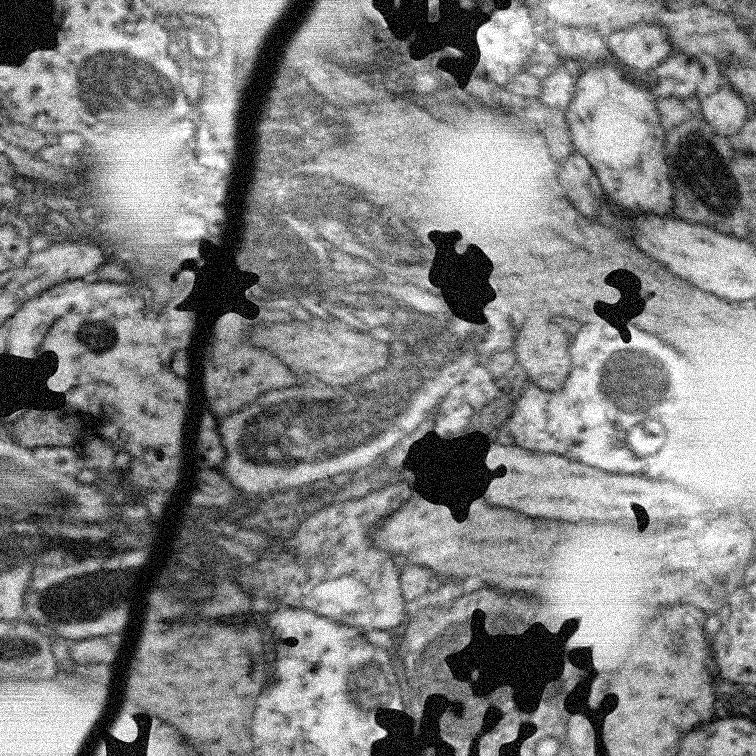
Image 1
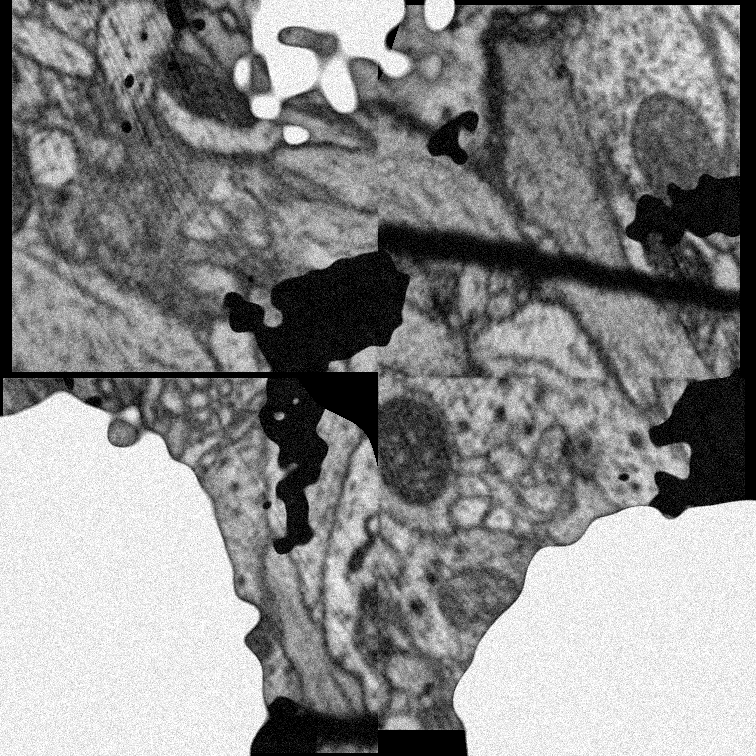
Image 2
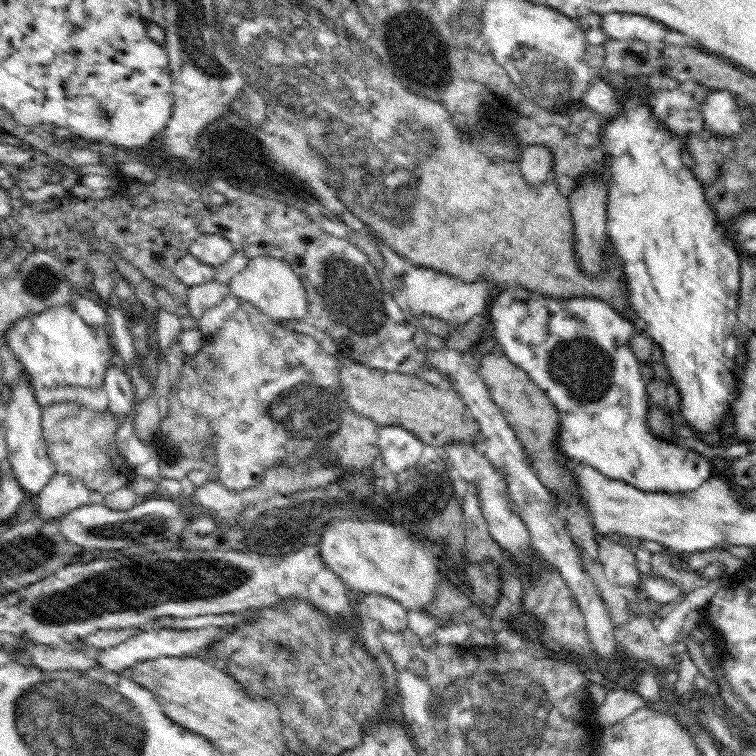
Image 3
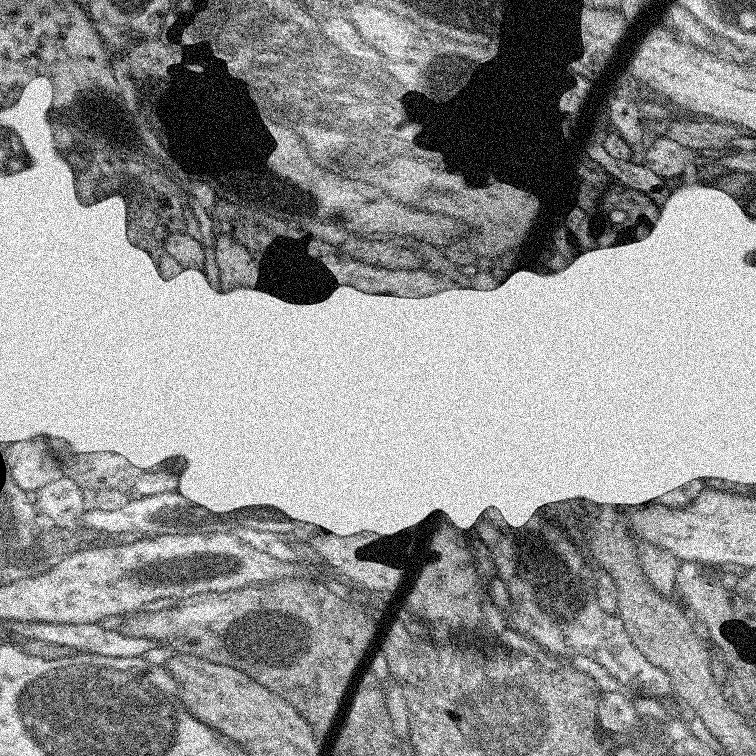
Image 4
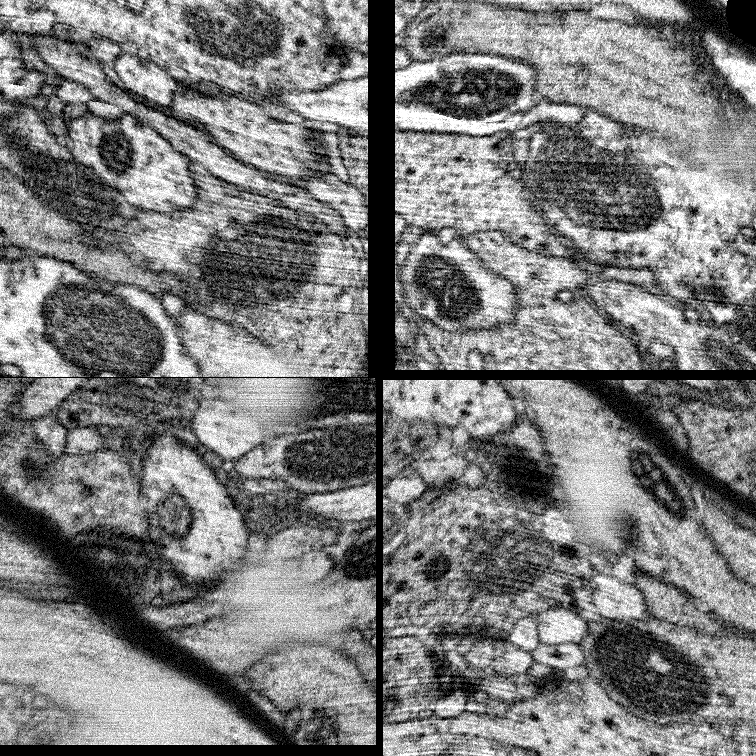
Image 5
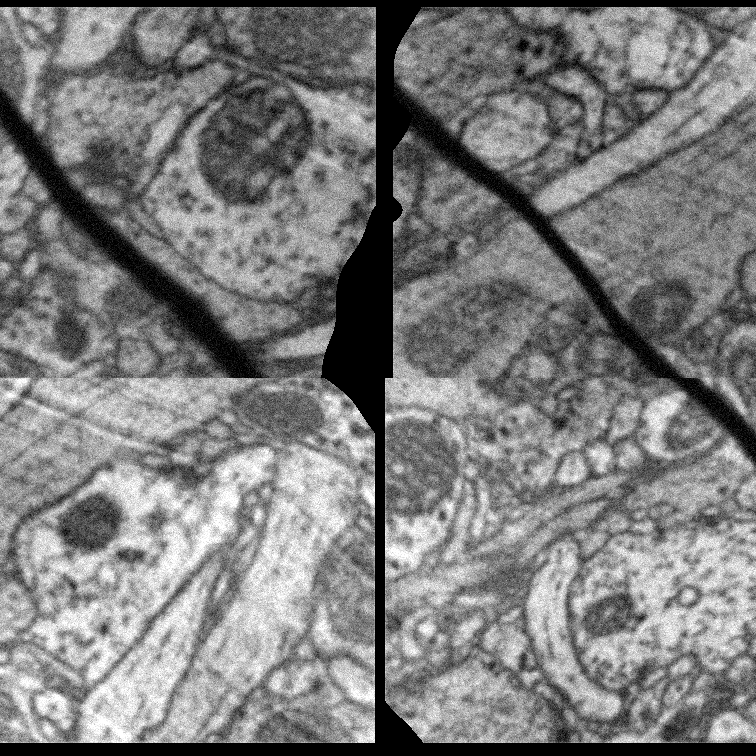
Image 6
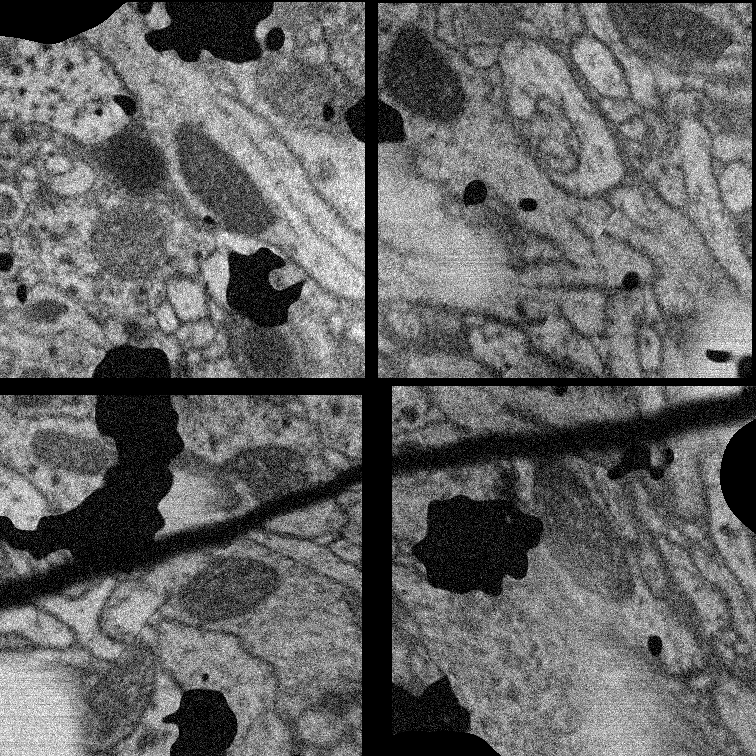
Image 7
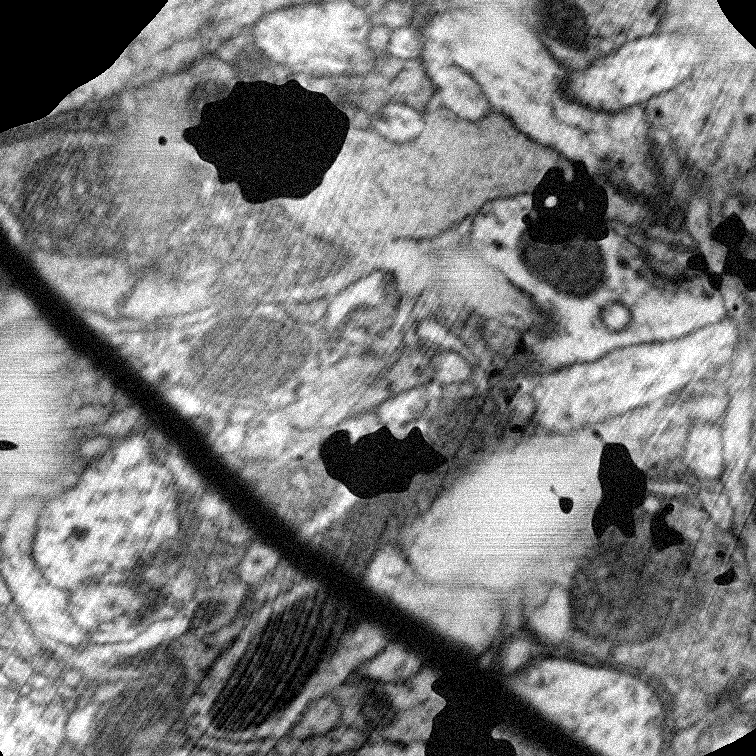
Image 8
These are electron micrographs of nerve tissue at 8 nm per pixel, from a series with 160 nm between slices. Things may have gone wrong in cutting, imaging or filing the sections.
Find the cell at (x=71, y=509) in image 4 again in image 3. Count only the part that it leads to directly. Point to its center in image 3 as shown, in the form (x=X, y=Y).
(x=61, y=493)

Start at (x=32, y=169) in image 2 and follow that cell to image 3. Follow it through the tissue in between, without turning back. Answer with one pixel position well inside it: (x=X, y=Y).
(x=623, y=26)

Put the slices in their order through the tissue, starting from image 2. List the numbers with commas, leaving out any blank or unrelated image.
2, 5, 7, 4, 3, 8, 1, 6

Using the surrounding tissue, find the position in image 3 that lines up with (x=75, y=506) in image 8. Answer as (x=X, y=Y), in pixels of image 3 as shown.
(x=90, y=317)

